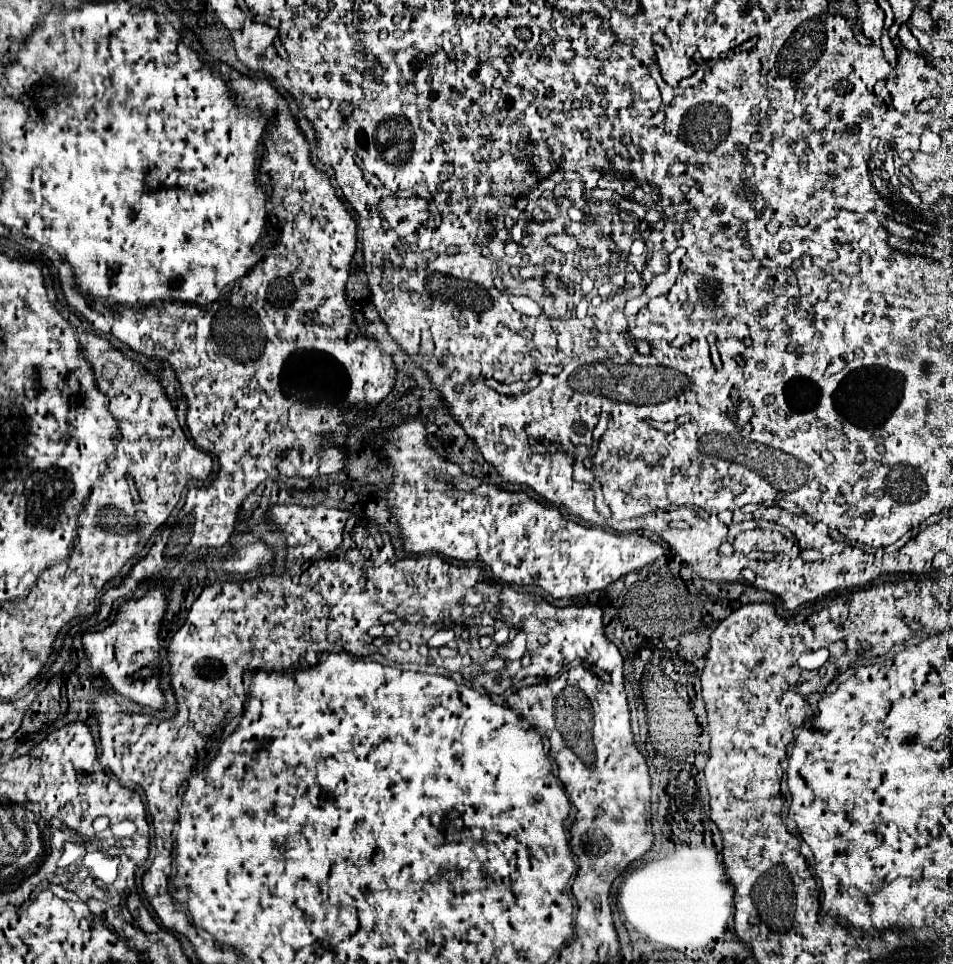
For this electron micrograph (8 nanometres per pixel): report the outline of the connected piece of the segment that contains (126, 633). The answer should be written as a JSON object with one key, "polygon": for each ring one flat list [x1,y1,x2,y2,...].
{"polygon":[[157,583,141,599,121,603,117,617,109,627,103,631,85,633,81,639,83,653,95,675,105,675,115,693,153,709,165,709,165,699,159,687,161,677,157,675,155,667,159,665,159,633,167,613,167,589,167,583]]}

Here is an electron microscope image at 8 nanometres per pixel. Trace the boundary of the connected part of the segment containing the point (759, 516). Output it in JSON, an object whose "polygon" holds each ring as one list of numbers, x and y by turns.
{"polygon":[[760,505,760,508,755,511,754,517,758,521,772,521,775,520,775,518,783,518,783,508,780,509,779,505,775,505,775,507]]}

